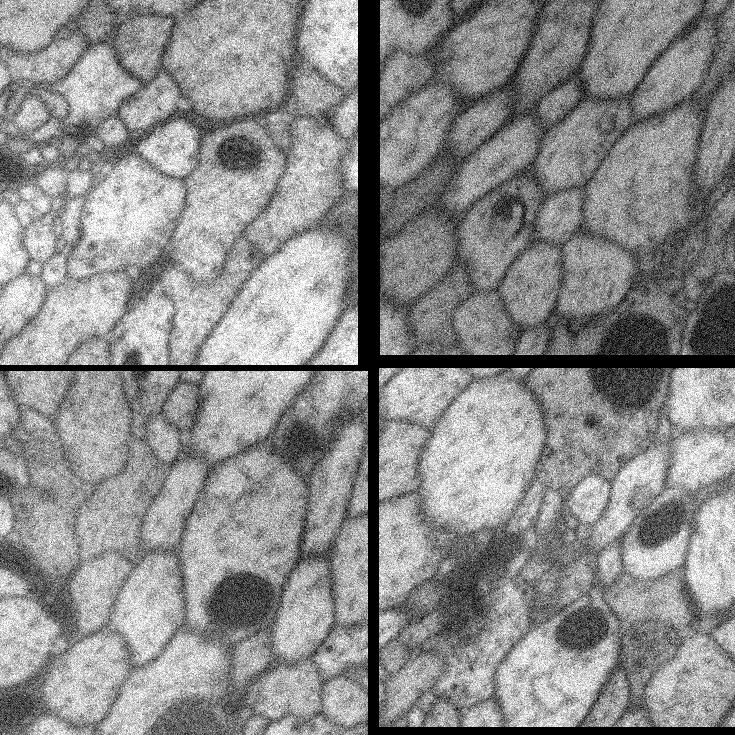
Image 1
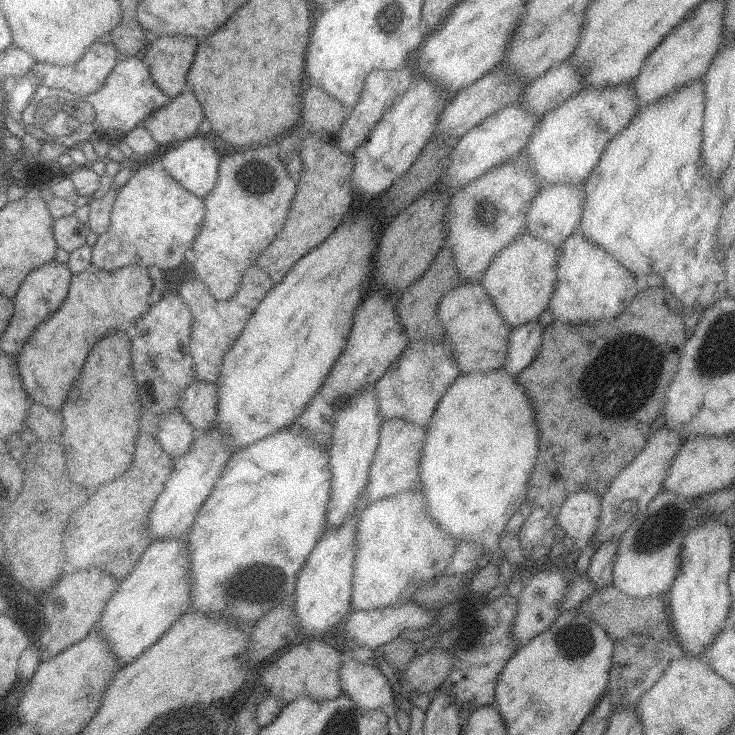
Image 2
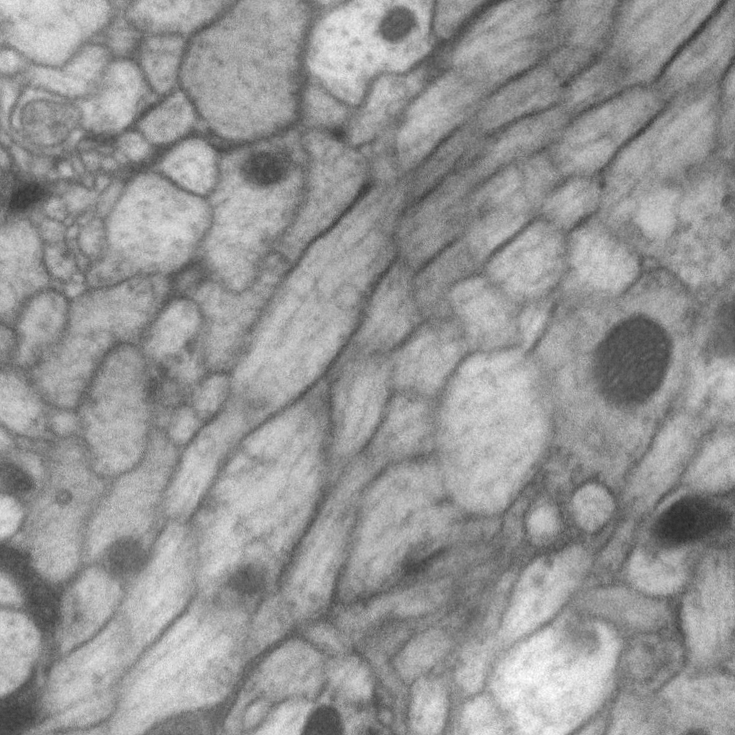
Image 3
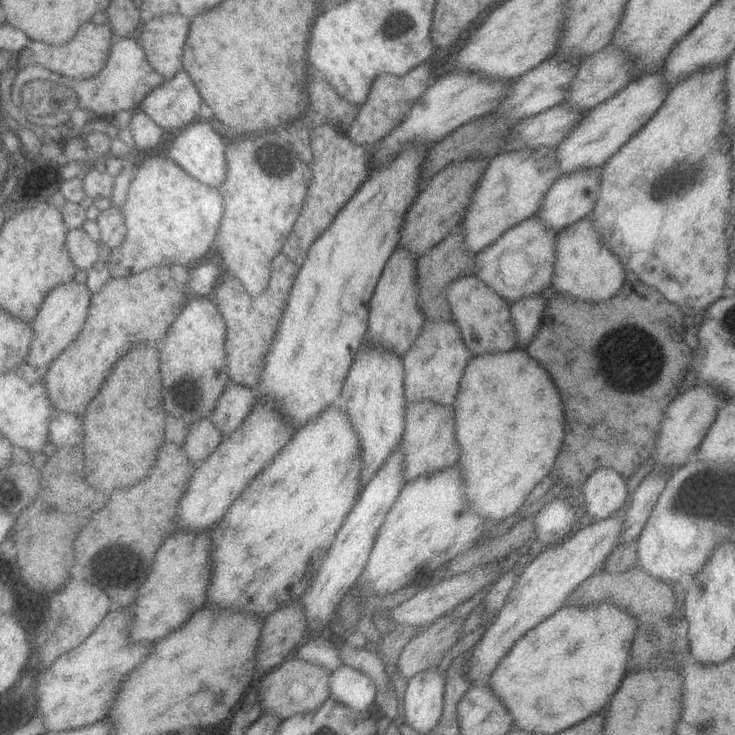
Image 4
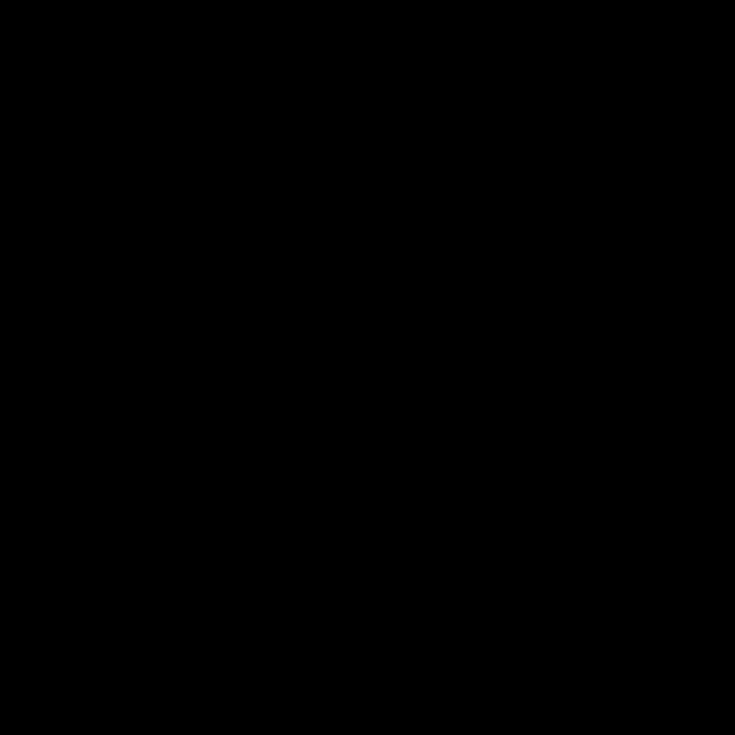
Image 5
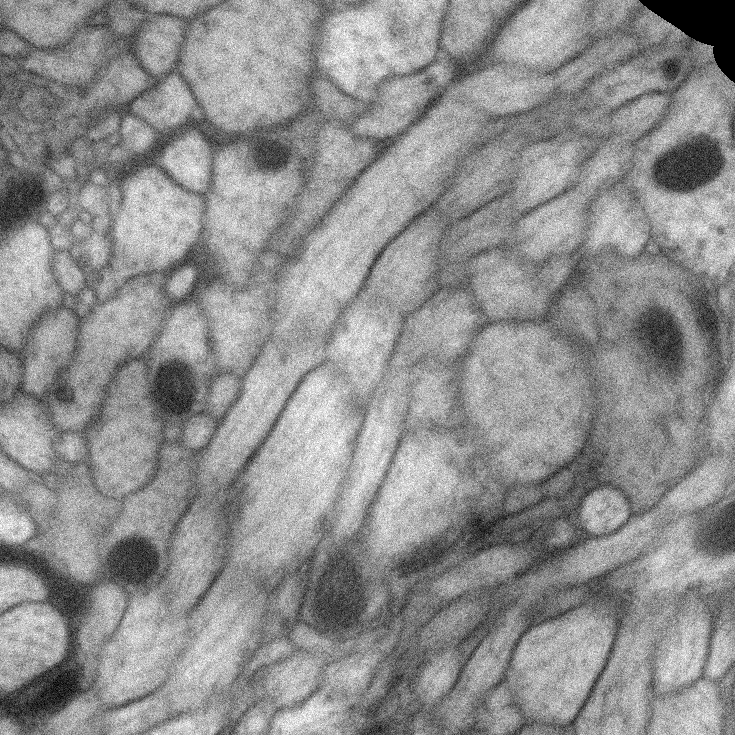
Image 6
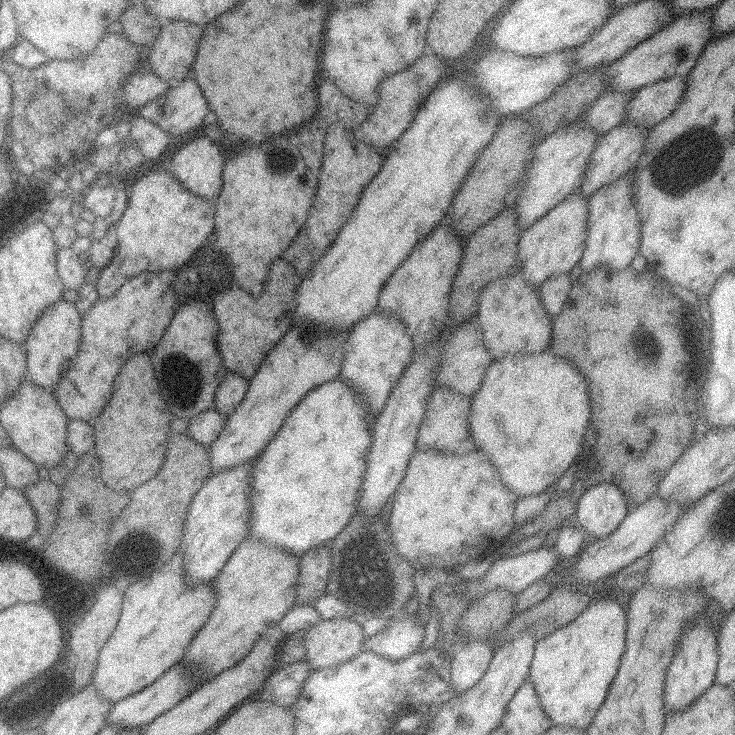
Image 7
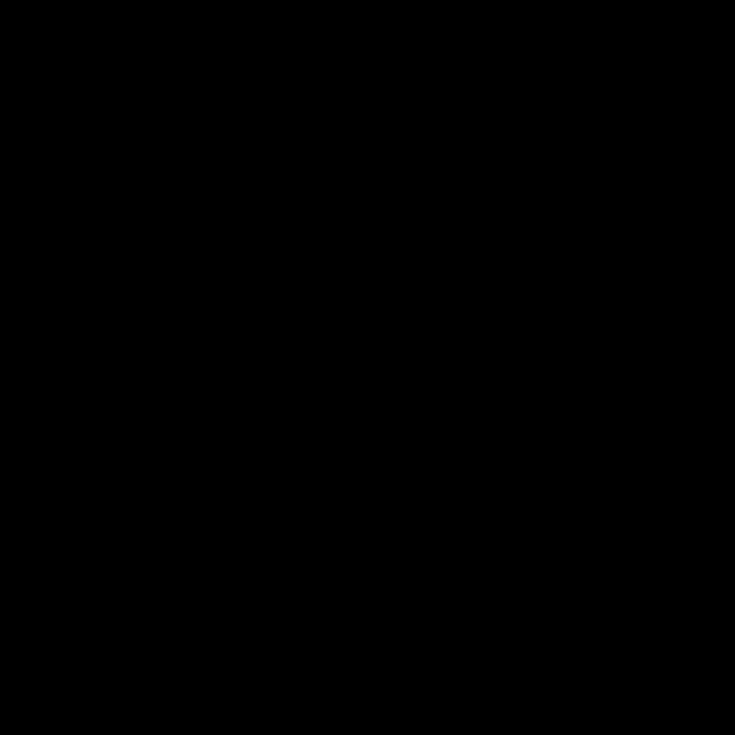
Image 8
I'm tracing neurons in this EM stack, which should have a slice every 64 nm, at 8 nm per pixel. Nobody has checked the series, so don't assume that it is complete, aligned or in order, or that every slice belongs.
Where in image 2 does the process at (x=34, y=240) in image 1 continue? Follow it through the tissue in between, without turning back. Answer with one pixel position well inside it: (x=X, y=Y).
(x=69, y=231)

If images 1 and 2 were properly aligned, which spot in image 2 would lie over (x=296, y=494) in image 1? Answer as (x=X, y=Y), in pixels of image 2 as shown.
(x=312, y=482)

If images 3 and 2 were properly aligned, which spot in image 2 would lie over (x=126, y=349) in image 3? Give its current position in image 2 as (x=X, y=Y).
(x=122, y=338)

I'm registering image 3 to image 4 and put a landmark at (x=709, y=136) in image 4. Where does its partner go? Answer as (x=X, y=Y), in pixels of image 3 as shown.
(x=716, y=134)

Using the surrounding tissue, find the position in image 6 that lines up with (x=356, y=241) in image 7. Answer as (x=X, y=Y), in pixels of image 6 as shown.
(x=351, y=219)

